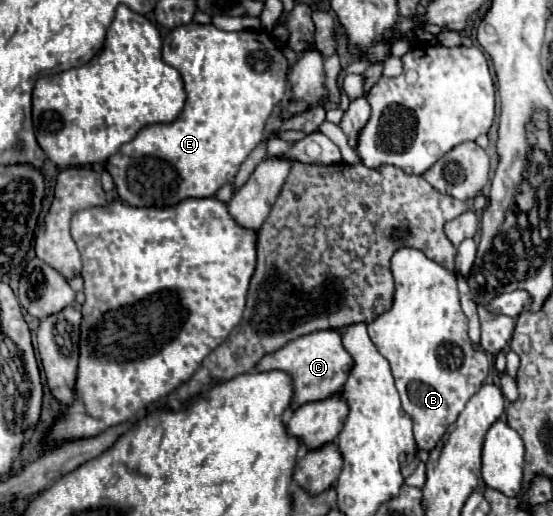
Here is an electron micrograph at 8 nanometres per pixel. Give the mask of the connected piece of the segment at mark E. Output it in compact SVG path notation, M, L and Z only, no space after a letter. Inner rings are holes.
M190 23L190 25L182 25L180 29L174 29L166 35L164 39L164 45L162 45L162 59L180 71L182 79L184 79L184 89L186 89L186 105L180 113L180 117L174 121L174 123L166 123L166 125L150 125L150 127L144 127L130 143L122 145L120 151L116 155L112 155L108 161L106 161L106 171L112 175L114 179L114 185L116 185L116 191L120 195L120 199L132 207L172 207L172 205L178 205L180 201L188 199L188 197L212 197L220 187L232 183L232 179L236 177L240 165L244 163L244 159L250 155L250 151L262 141L262 135L264 135L264 125L268 121L268 117L272 115L272 109L274 105L278 105L286 93L286 75L288 75L288 61L284 57L284 53L274 45L274 41L264 33L264 31L234 31L234 33L228 33L228 31L220 31L216 29L214 25L196 25L196 23Z

